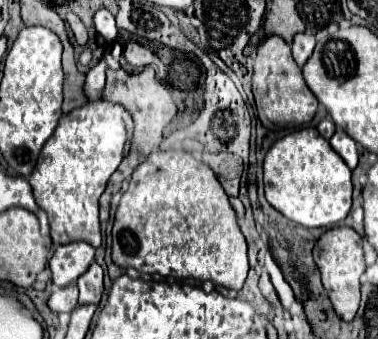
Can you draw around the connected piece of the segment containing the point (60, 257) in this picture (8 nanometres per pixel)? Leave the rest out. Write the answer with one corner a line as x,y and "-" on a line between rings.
70,242
58,246
54,256
50,258
52,282
56,286
74,284
78,276
82,276
88,270
94,252
96,250
88,242

